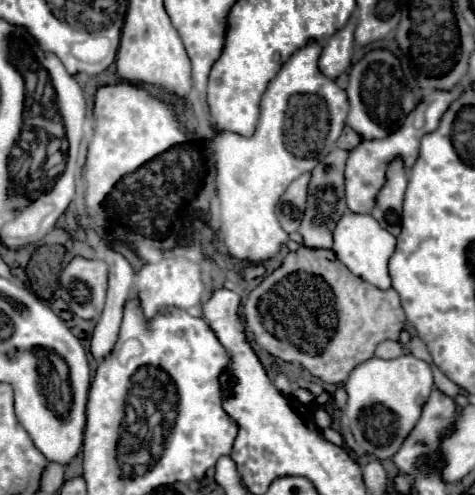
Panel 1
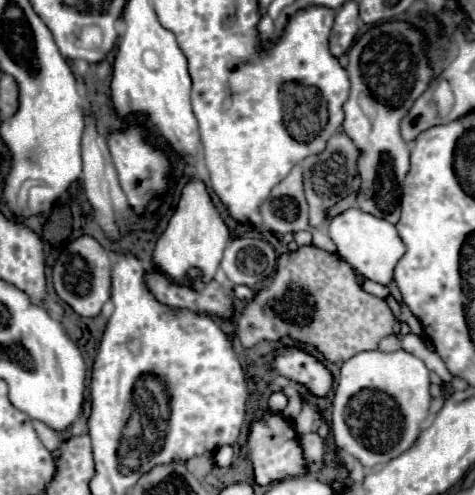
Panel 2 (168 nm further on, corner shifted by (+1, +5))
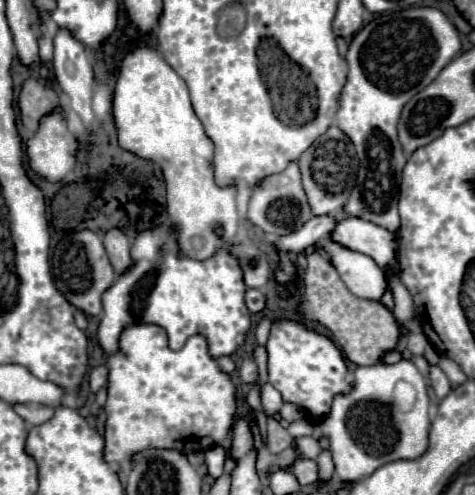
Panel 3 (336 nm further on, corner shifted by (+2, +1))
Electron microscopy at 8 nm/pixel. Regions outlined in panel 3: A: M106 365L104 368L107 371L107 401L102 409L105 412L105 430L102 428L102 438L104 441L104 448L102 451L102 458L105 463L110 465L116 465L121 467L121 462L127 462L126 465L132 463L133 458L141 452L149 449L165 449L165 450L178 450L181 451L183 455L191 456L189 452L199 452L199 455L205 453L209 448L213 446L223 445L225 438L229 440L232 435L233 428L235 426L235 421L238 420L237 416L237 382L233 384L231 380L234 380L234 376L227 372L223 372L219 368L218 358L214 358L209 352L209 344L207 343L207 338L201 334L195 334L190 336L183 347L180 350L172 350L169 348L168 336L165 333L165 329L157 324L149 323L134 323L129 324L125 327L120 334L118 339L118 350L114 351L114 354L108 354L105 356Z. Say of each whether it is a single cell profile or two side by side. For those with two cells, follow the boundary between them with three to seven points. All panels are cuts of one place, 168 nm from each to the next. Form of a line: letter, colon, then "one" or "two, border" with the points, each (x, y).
A: one

